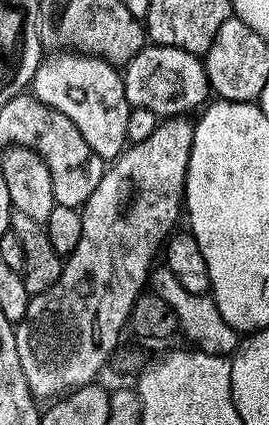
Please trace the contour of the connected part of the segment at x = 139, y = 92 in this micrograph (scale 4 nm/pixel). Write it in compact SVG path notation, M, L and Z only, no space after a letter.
M142 46L140 52L125 63L121 79L130 107L147 108L161 120L188 115L188 110L200 111L211 98L204 61L198 55L174 46Z

